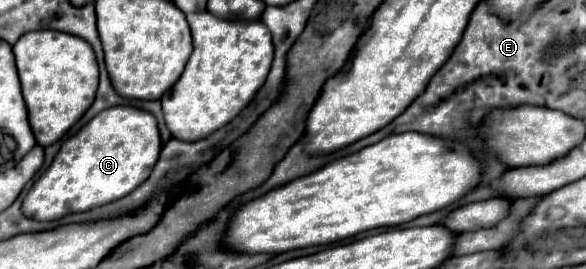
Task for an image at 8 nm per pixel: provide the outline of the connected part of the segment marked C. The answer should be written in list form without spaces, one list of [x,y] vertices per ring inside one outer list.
[[[122,105],[104,109],[92,121],[88,121],[74,137],[62,143],[62,149],[54,157],[48,171],[28,191],[22,211],[26,213],[26,217],[34,217],[38,221],[54,221],[64,215],[85,212],[92,207],[116,201],[128,195],[130,191],[134,191],[140,183],[148,179],[152,167],[158,161],[160,147],[162,147],[160,131],[152,113],[134,107],[122,107]]]

